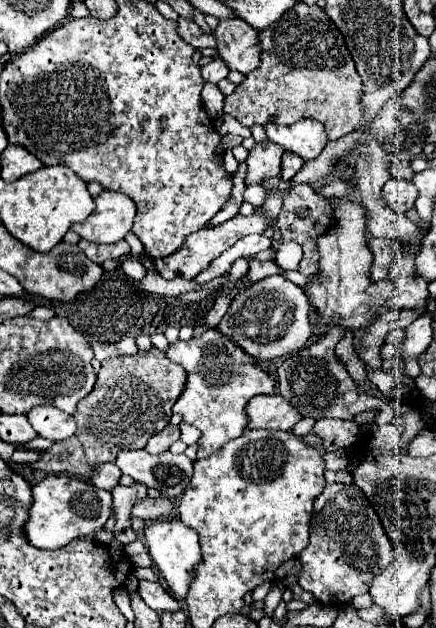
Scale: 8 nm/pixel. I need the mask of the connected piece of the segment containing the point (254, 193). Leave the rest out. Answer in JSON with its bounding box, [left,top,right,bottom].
[243,185,266,208]

